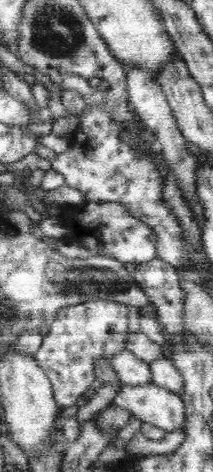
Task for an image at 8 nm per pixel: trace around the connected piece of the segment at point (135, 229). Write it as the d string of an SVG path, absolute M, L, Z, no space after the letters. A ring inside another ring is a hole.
M85 200L78 206L76 215L62 215L67 232L61 237L64 243L74 243L86 249L98 249L102 255L122 263L146 263L156 259L156 234L149 225L130 215L124 205L116 202Z

